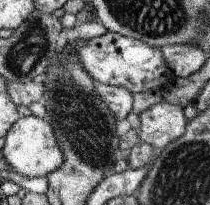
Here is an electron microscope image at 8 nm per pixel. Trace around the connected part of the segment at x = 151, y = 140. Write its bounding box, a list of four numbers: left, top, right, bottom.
[138,100,187,149]

